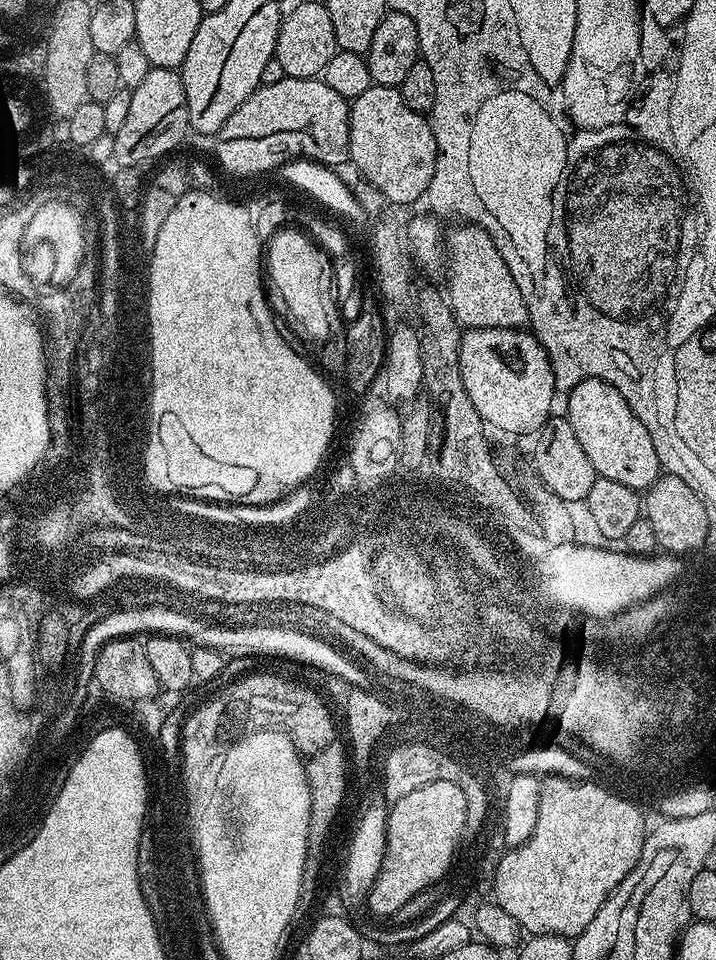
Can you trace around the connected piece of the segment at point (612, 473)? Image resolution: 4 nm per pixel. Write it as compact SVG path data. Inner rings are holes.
M593 376L576 384L566 394L566 415L582 450L590 457L597 476L610 478L610 482L622 482L637 490L647 490L662 474L658 453L644 424L630 410L626 398L614 390L605 380Z

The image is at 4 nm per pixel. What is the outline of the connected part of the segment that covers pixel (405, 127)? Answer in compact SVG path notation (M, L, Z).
M373 84L370 90L366 90L366 94L358 94L356 100L351 101L348 117L350 118L350 142L348 143L348 155L351 163L354 165L355 171L363 176L365 180L373 185L378 191L385 195L389 205L405 206L404 204L412 204L416 199L420 200L425 195L427 188L430 186L430 180L434 175L436 162L436 139L432 133L432 126L429 117L423 112L415 112L410 110L410 106L406 106L406 102L402 102L399 91L396 88L387 88L385 84Z

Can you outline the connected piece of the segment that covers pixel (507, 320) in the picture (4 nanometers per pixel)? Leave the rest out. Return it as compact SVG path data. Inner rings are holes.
M464 222L456 227L458 228L452 233L449 231L446 236L446 300L451 305L454 316L465 329L523 329L529 323L526 302L518 287L517 277L512 277L514 268L504 261L504 256L500 253L501 245L488 228L479 223Z

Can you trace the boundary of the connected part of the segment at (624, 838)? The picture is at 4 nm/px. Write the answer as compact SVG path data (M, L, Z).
M549 775L541 783L538 818L532 835L524 843L509 847L497 864L495 903L506 910L525 933L567 938L580 936L586 926L594 922L594 914L602 910L609 896L640 861L646 835L641 805L626 795L617 795L603 783L594 783Z

